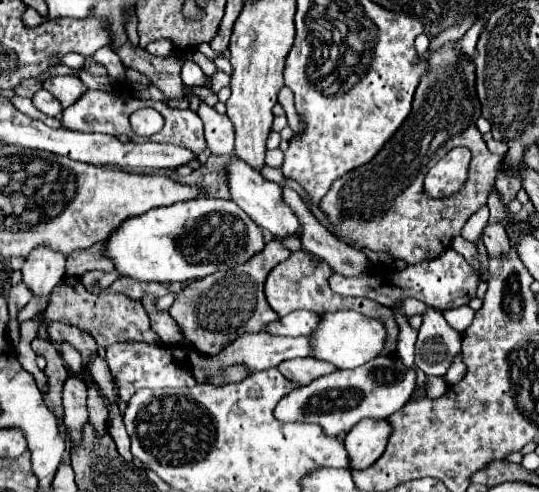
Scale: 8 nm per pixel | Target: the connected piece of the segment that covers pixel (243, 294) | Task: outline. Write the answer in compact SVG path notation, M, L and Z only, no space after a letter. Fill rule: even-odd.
M269 241L265 249L257 253L257 257L249 259L249 263L239 265L237 269L229 269L225 273L215 273L191 281L183 291L179 291L169 309L169 315L181 327L185 345L199 349L199 353L205 355L217 355L239 335L261 333L271 321L277 321L279 315L273 309L269 309L263 285L269 271L281 261L285 261L289 255L291 251L283 247L279 241Z

